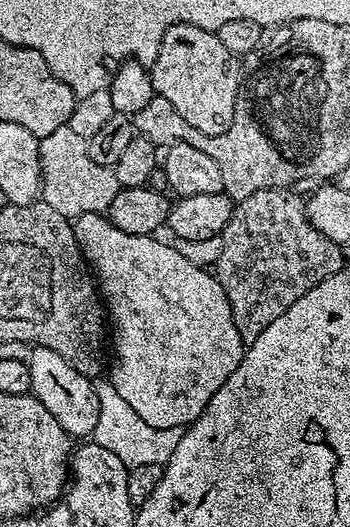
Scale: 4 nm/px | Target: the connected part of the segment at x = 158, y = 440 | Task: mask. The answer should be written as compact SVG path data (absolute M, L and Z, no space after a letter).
M96 378L94 385L99 408L93 441L101 445L101 449L109 449L109 453L121 457L128 469L137 465L167 464L169 457L173 457L173 449L177 449L177 441L181 441L184 428L157 429L153 425L145 425L145 421L141 421L141 417L137 417L137 413L133 413L132 407L123 400L121 393L117 393L110 378Z

